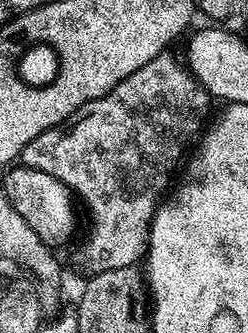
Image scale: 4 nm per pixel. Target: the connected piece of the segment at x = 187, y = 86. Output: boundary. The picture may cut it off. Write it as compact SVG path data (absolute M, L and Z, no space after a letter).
M166 53L147 61L147 65L143 65L143 69L135 69L135 73L131 73L131 77L119 81L119 85L115 85L115 89L111 89L111 93L107 93L95 101L87 101L79 109L75 109L75 113L71 113L71 117L67 117L62 123L43 133L39 133L39 137L35 137L23 149L20 162L24 166L33 167L43 173L51 173L51 177L66 183L80 202L81 199L85 202L85 207L89 210L90 217L93 218L93 228L89 231L89 240L81 247L81 267L89 274L89 277L96 277L99 273L110 272L111 269L120 269L123 266L138 266L146 258L153 214L157 212L157 208L162 202L161 194L164 193L165 186L169 183L169 174L172 173L173 166L176 165L177 158L181 155L181 143L191 142L190 144L192 144L198 138L199 132L202 130L201 118L208 113L209 103L211 104L209 92L194 80L193 72L189 70L188 66L182 60L180 63L173 53Z

